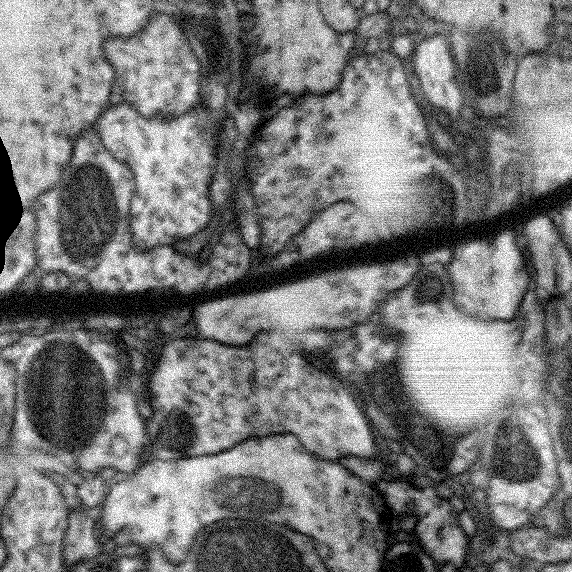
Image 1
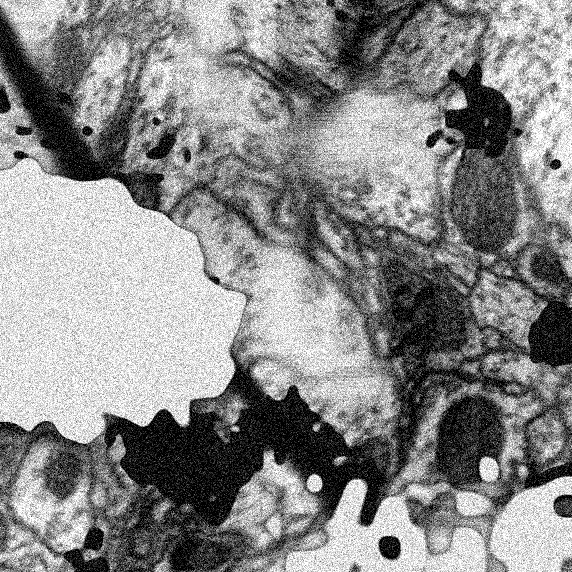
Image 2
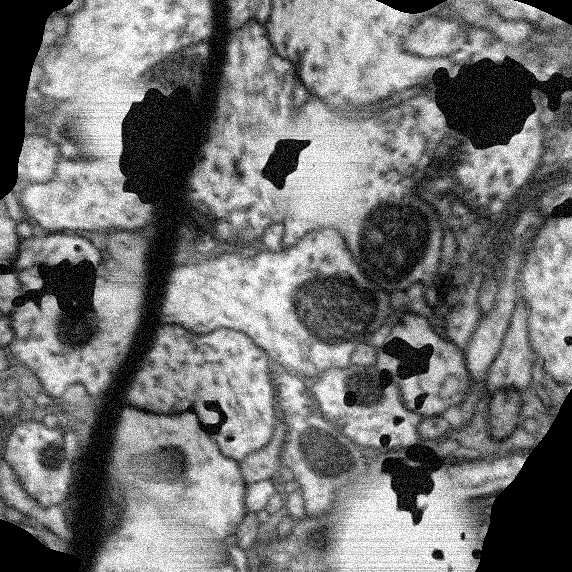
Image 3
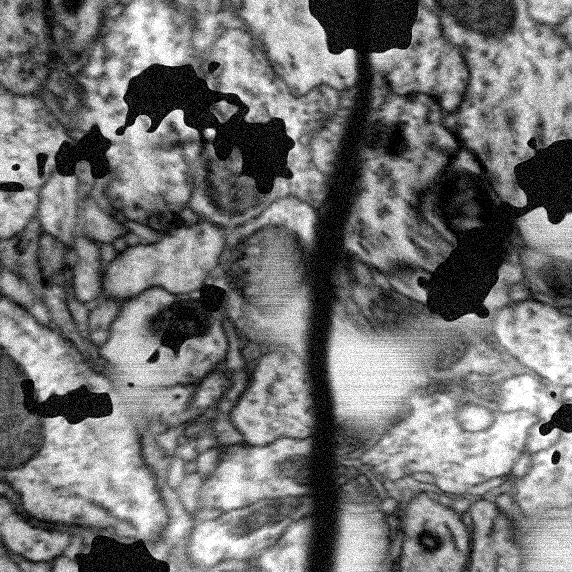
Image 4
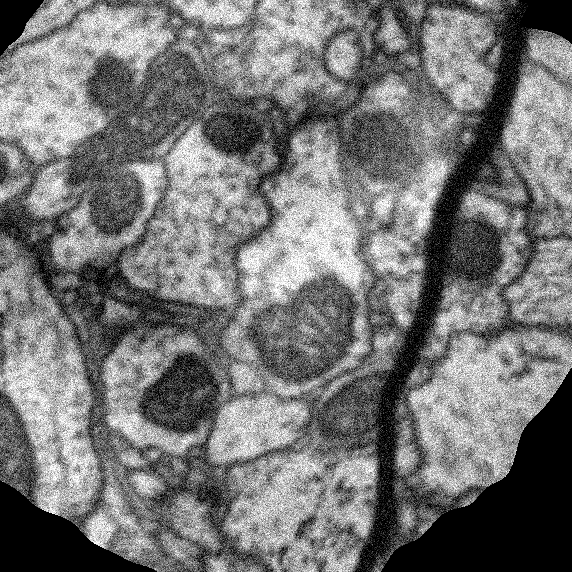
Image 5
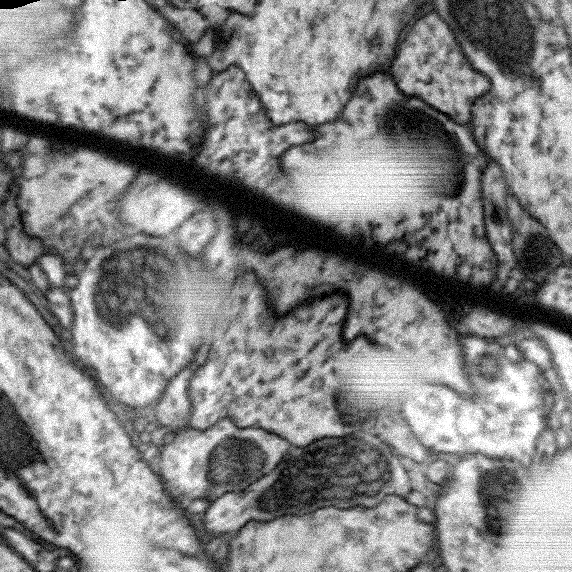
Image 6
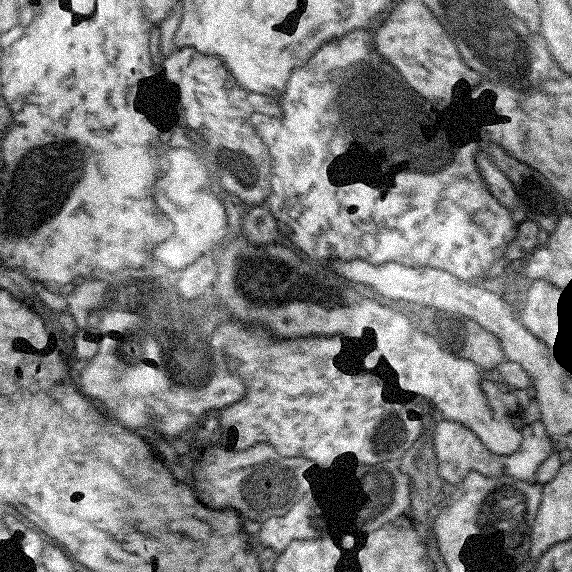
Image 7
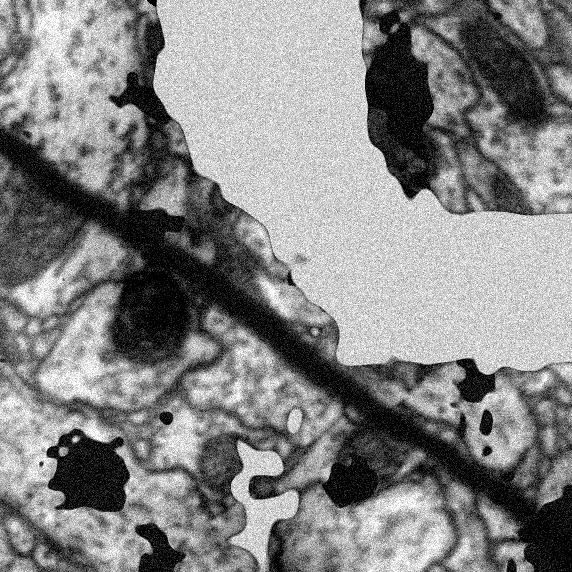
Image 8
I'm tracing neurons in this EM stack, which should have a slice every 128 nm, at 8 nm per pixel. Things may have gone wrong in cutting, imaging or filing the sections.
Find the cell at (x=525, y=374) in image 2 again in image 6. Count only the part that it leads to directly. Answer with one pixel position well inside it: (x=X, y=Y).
(x=534, y=351)

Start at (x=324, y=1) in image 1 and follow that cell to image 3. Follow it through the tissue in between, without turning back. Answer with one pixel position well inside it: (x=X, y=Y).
(x=431, y=40)

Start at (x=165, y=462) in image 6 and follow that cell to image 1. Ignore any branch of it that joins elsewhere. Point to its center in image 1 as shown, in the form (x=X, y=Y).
(x=278, y=481)

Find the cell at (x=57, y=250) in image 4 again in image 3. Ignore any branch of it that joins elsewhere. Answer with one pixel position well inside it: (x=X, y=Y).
(x=505, y=407)

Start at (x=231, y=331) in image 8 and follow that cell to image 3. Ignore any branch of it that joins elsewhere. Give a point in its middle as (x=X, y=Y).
(x=223, y=374)

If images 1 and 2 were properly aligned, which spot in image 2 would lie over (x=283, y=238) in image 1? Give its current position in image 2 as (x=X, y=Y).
(x=245, y=209)

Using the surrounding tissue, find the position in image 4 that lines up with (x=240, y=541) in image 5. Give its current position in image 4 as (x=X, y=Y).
(x=89, y=191)

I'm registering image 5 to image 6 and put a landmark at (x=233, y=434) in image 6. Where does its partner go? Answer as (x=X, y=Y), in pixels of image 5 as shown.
(x=137, y=230)

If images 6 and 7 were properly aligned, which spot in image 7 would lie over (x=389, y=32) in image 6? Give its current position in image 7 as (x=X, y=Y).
(x=367, y=1)

